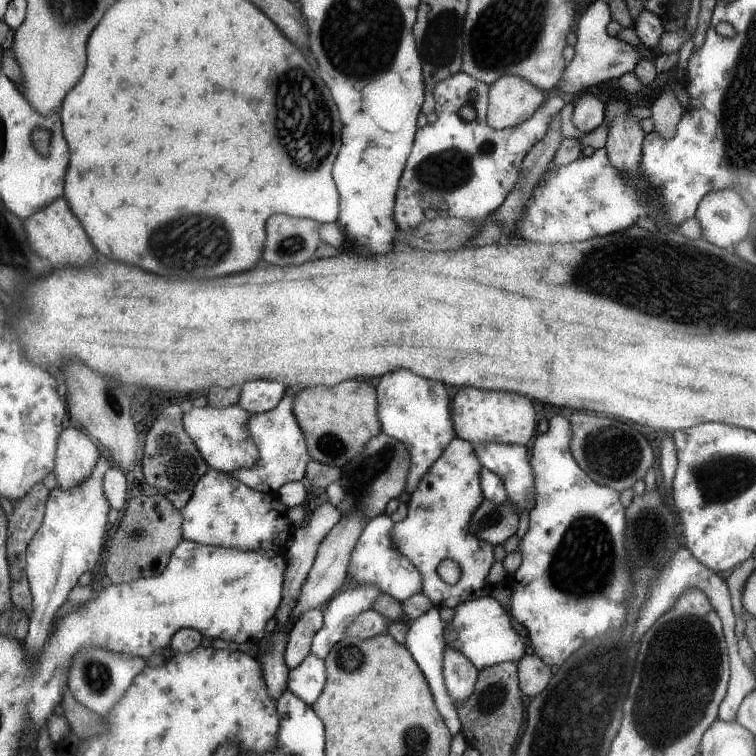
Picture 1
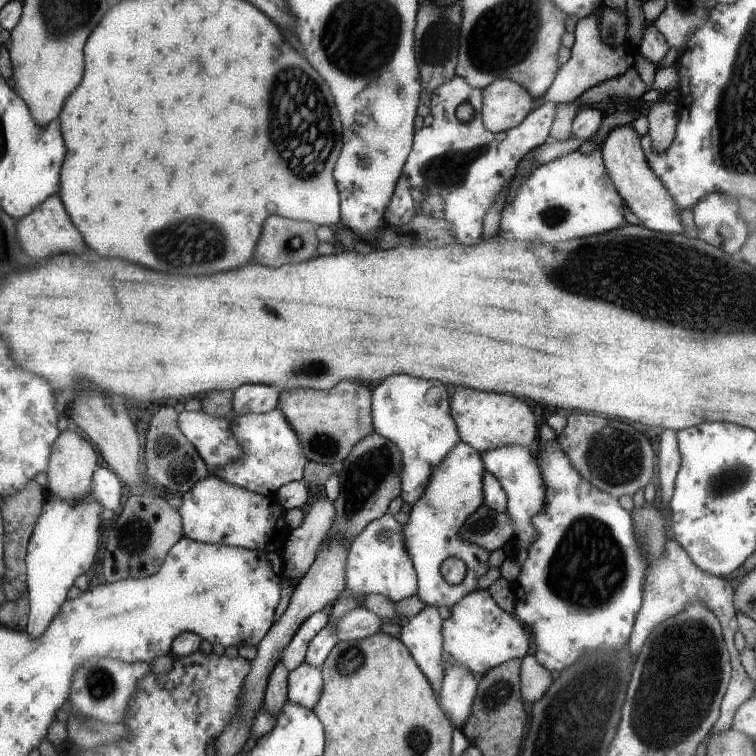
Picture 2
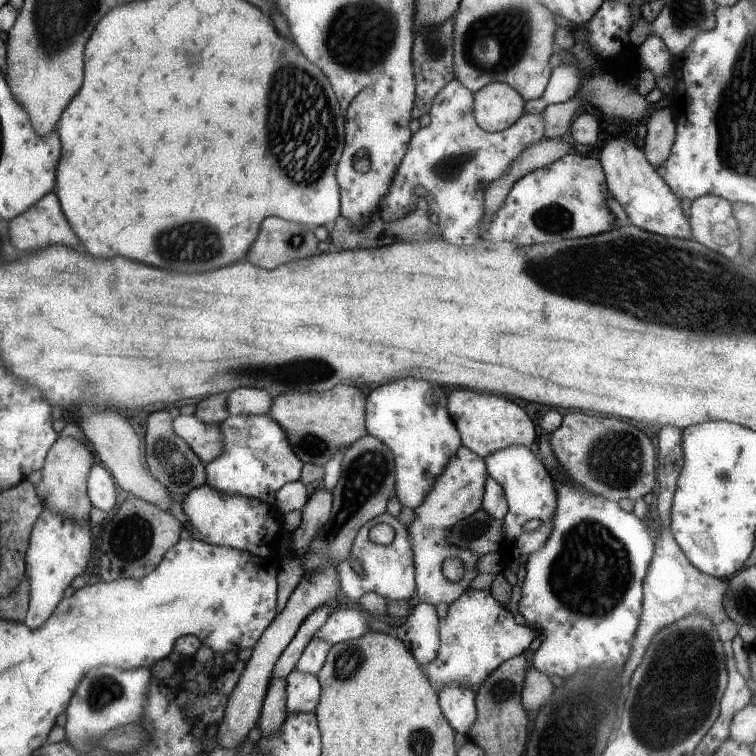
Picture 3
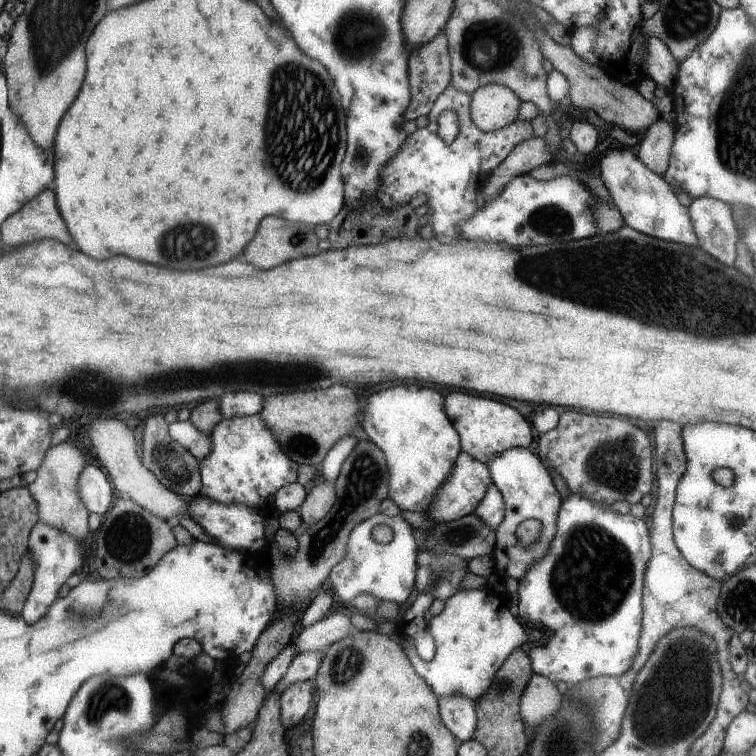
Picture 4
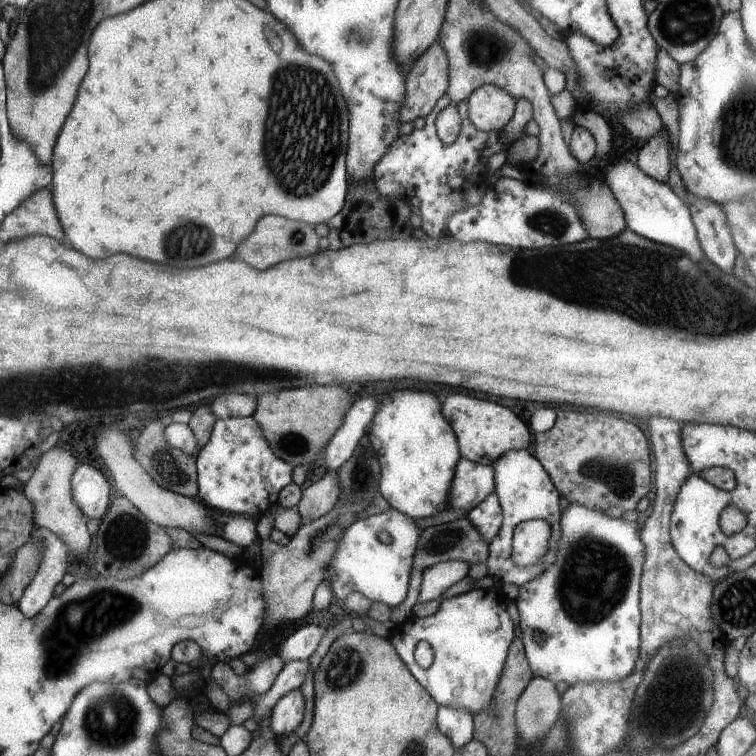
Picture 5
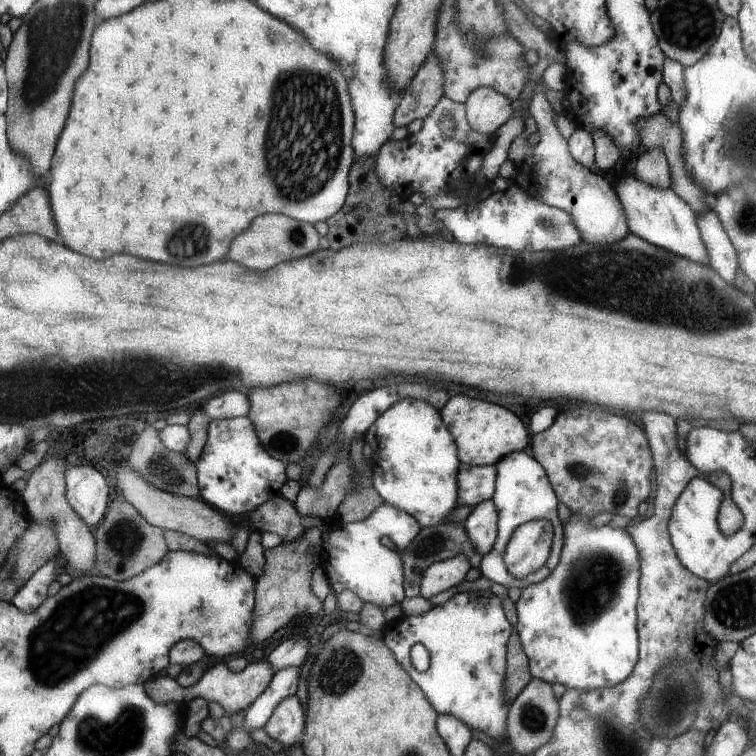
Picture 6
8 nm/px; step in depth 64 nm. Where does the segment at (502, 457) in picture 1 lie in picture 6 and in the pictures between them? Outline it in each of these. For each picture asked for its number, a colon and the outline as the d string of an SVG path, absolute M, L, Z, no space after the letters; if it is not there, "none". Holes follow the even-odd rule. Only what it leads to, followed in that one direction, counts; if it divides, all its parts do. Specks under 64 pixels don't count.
2: M505 446L483 452L481 462L485 466L485 472L489 472L499 482L507 496L507 518L511 520L511 538L507 538L507 544L515 550L515 556L519 550L527 552L531 542L535 540L535 528L531 528L531 518L539 514L547 502L545 482L539 472L539 460L529 448Z
3: M507 446L503 450L497 450L495 454L489 454L483 460L487 466L489 478L497 480L497 484L503 488L503 494L507 500L507 514L503 518L505 536L503 536L497 552L501 554L505 568L515 570L515 574L517 574L517 566L521 562L525 562L531 554L535 554L535 550L539 550L543 546L545 538L551 532L551 518L553 518L555 506L557 506L557 492L553 486L553 478L539 462L539 456L533 454L531 448L525 448L525 446ZM529 520L539 520L541 526L533 532L523 530L523 524Z
4: M509 448L497 454L495 458L491 458L487 468L491 474L491 484L495 484L497 490L503 494L503 504L505 504L505 516L503 516L503 522L495 530L495 548L491 552L493 562L495 562L495 574L499 574L503 580L513 578L519 582L521 578L525 578L533 562L545 558L547 548L555 536L555 528L557 528L555 522L557 522L559 506L563 500L559 498L539 456L531 454L527 448ZM525 518L535 518L543 524L539 538L529 548L519 546L519 540L515 536L517 524Z
5: M509 450L507 454L501 454L493 464L495 470L495 494L499 498L501 504L501 528L499 532L493 536L493 540L489 542L489 556L485 560L487 564L487 576L493 578L495 582L501 584L515 584L517 588L523 586L525 582L539 578L539 574L543 574L557 556L557 546L559 546L559 538L561 538L561 526L559 526L559 490L553 486L549 474L543 470L543 466L539 464L539 460L535 456L531 456L527 450ZM527 520L545 520L551 526L551 536L547 542L547 552L533 562L531 566L515 566L515 562L511 560L511 548L513 548L513 530L519 522L527 522Z
6: M511 452L507 456L503 456L499 462L495 462L495 468L497 468L497 478L495 478L495 494L493 494L493 502L495 502L495 508L497 508L497 514L499 514L499 522L497 522L497 538L495 538L495 544L491 546L491 552L483 556L481 564L479 564L479 570L485 578L489 578L491 582L497 582L501 586L505 586L507 590L509 588L527 588L531 584L537 584L537 582L543 582L543 578L547 578L551 574L551 570L559 564L559 558L561 558L561 548L565 544L565 538L563 538L563 522L557 518L557 494L543 470L543 466L533 458L533 456L527 456L525 452ZM533 520L549 520L553 524L553 544L551 544L551 552L549 552L549 558L547 562L537 568L535 572L523 576L521 580L519 578L511 578L503 566L503 550L513 534L513 530L521 524L527 524L527 522L533 522Z

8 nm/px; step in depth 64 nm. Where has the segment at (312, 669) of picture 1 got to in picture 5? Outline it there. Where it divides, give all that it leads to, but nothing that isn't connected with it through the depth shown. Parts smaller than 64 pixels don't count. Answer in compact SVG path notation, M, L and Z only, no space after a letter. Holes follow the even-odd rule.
M295 688L291 692L287 692L285 696L281 696L273 710L271 710L271 732L273 734L285 734L285 732L293 732L303 718L303 696L301 690Z

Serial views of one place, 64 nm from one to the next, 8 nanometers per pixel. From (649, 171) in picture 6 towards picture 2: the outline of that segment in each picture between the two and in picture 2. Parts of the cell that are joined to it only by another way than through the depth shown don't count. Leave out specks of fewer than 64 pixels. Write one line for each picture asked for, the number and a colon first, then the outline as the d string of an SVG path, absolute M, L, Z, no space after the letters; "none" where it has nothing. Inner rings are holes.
2: M659 98L647 112L647 124L649 124L649 140L651 140L651 150L655 154L661 154L667 150L667 146L673 142L675 138L675 130L677 130L677 106L663 102L663 98Z
3: M659 108L655 110L645 126L647 126L647 136L645 140L641 142L641 150L647 158L649 164L653 164L653 168L661 166L669 152L671 152L671 146L675 142L675 108Z
4: M661 116L643 132L641 144L635 146L637 158L657 176L663 176L665 168L669 166L671 148L675 140L675 130L669 126Z
5: M661 132L653 134L637 152L635 164L643 174L649 178L667 184L667 172L669 172L669 136L663 136Z

